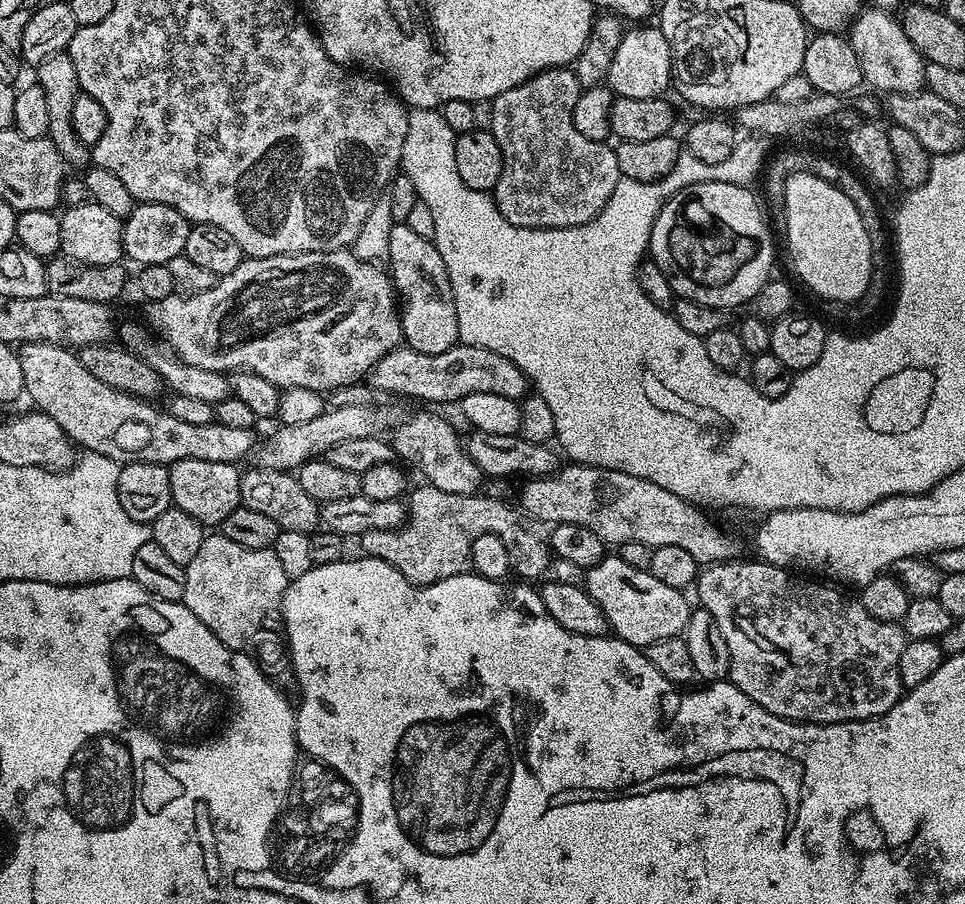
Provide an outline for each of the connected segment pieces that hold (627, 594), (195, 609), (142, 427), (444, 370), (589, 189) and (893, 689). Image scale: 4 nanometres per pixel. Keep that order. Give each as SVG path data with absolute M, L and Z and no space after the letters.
M619 554L605 555L594 567L587 569L583 587L602 610L611 635L641 650L650 646L650 642L681 635L692 613L690 603L684 597L687 595L681 589L658 582L654 574L634 570L634 566L622 562Z
M219 534L205 535L198 554L186 565L183 604L230 650L245 652L257 661L285 655L284 591L289 579L272 548L250 550Z
M30 342L19 345L22 362L22 378L27 399L32 399L37 409L44 412L68 435L73 445L81 449L97 452L106 458L115 460L117 464L133 464L134 462L150 462L170 466L174 462L182 462L186 458L202 458L202 462L226 462L236 464L243 456L251 457L257 447L256 432L247 428L241 432L231 426L222 426L215 422L206 426L194 426L191 422L182 422L174 418L167 410L155 408L155 403L147 399L131 396L108 386L101 379L94 378L90 371L82 366L77 353L71 348L63 348L57 344Z
M459 342L450 350L442 350L442 354L418 354L418 350L407 346L390 350L390 354L372 367L366 380L377 392L425 400L428 406L448 404L451 400L459 402L466 394L502 394L502 398L510 402L520 402L530 392L527 374L518 370L510 358L502 358L502 354L494 354L494 350L486 350L477 344Z
M565 66L563 68L548 68L545 72L535 72L526 82L514 86L510 90L502 90L502 94L498 94L490 101L492 113L488 116L489 125L487 124L487 127L498 142L498 150L502 150L502 178L498 178L496 183L494 199L502 218L506 218L506 222L510 222L519 228L569 228L570 226L582 226L586 222L593 220L602 210L602 206L606 206L610 194L614 194L614 186L618 186L618 182L622 178L618 170L615 147L611 143L602 140L591 140L584 137L583 134L578 134L578 130L575 129L572 121L572 111L578 102L581 91L581 86L573 69Z
M759 558L744 559L707 565L694 585L694 592L700 595L699 607L710 610L718 630L722 630L722 638L726 638L726 650L730 650L728 680L734 687L770 714L798 724L877 720L900 701L898 657L906 642L900 624L870 618L859 599L843 596L839 587L811 584L800 577L803 575L793 574L788 568L775 568Z

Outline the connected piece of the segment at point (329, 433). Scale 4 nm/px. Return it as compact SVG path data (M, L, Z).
M341 403L337 408L329 407L310 422L301 422L298 426L277 427L277 432L265 444L263 441L259 445L254 456L255 463L259 467L270 470L292 472L308 460L314 460L326 454L329 449L338 446L338 442L346 442L349 438L383 437L405 419L406 412L403 412L395 403L355 404L354 406Z

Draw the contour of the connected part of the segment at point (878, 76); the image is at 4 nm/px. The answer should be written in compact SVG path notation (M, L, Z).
M865 7L847 29L846 38L858 54L858 66L862 66L864 84L877 93L919 92L925 87L924 57L911 44L902 30L899 19L893 13L878 8Z

